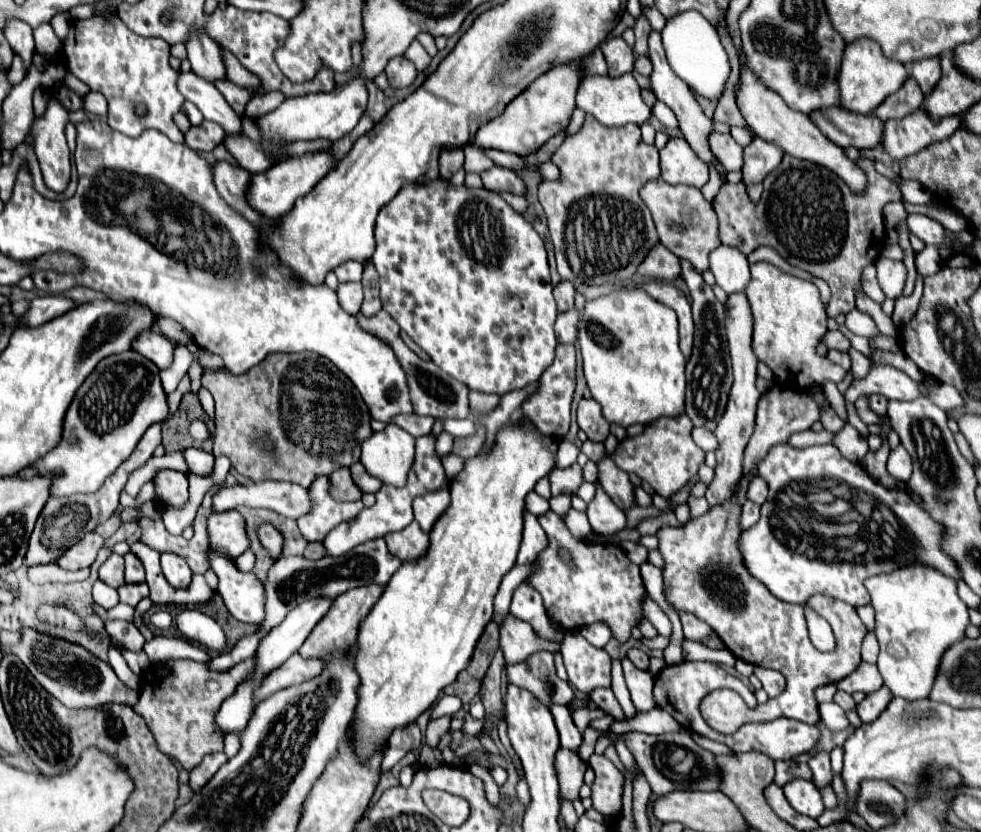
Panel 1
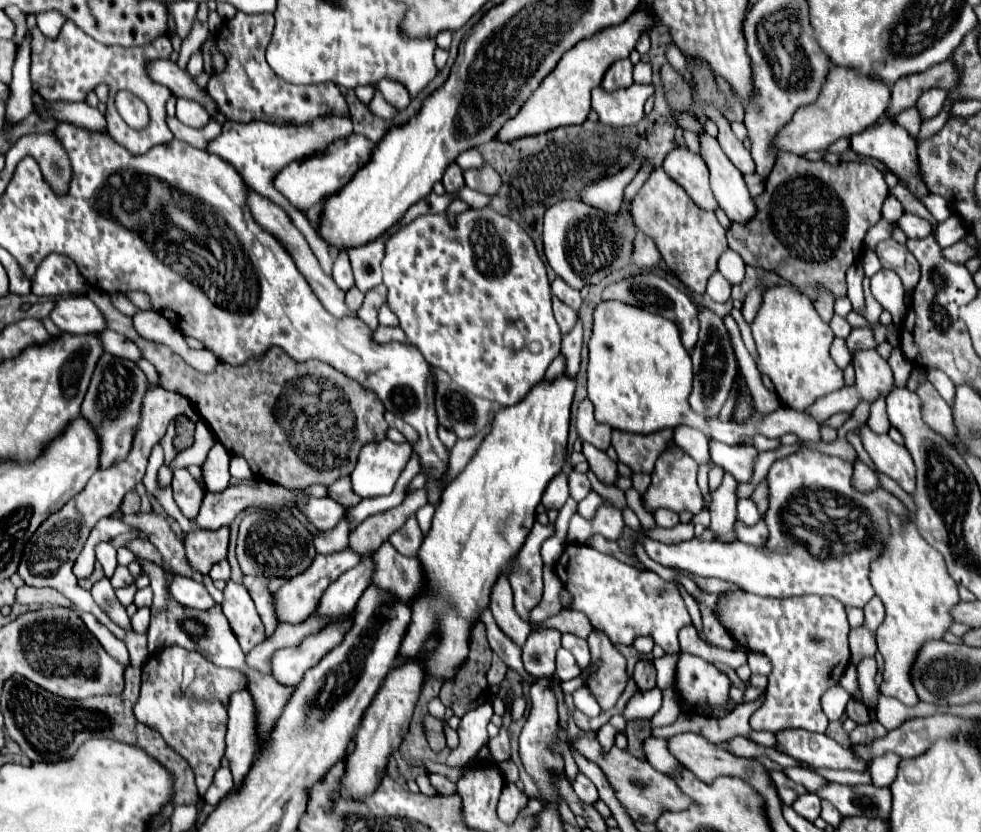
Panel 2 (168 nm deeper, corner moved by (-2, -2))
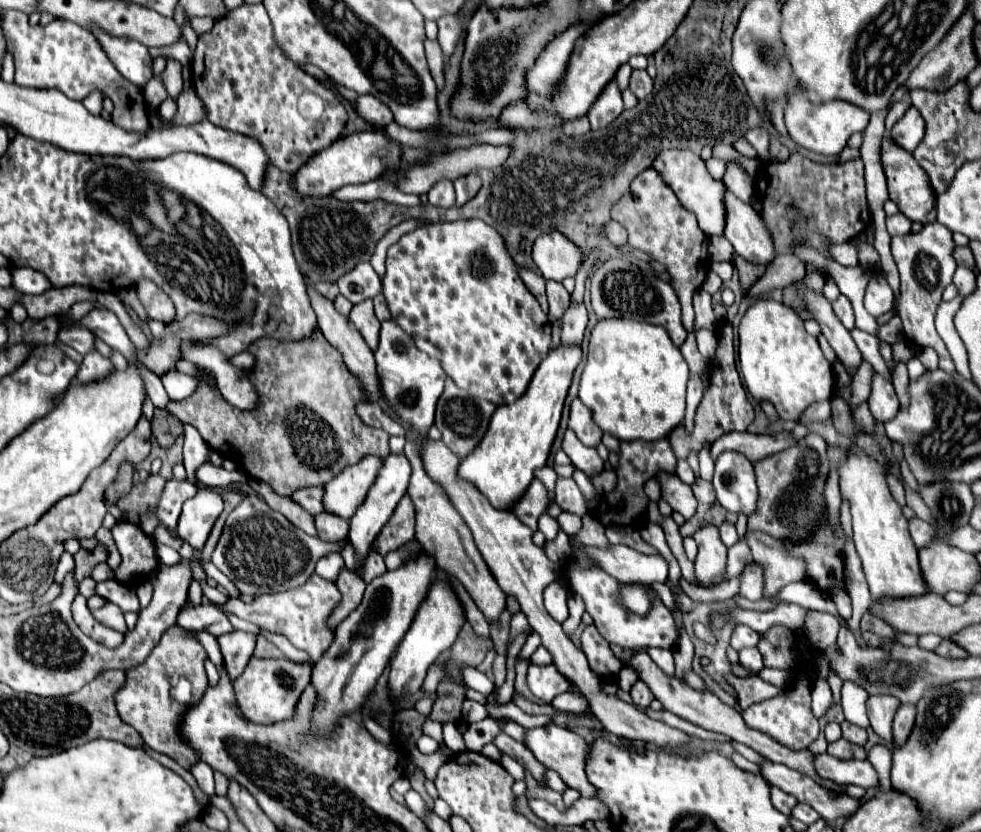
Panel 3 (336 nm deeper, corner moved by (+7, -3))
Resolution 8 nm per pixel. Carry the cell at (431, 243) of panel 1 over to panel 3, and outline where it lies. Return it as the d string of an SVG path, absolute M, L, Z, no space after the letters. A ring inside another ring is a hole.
M455 221L455 223L443 223L443 225L417 227L415 231L409 231L407 235L403 235L387 251L387 275L383 279L383 295L389 303L391 317L397 319L397 323L413 335L413 339L417 341L417 347L421 347L421 351L441 359L441 365L445 367L447 375L457 383L457 387L469 391L471 395L477 395L479 399L489 399L495 405L513 403L525 393L535 369L545 359L545 355L553 343L549 317L541 311L537 299L533 299L533 295L529 293L525 283L521 283L521 279L517 279L517 265L513 263L511 255L505 251L505 243L501 243L501 237L497 235L497 231L493 231L493 227L489 227L481 221Z

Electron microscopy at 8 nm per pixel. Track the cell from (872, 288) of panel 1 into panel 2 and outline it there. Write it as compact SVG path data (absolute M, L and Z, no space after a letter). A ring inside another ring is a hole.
M864 278L864 296L866 296L866 312L864 312L864 316L874 324L874 322L878 322L878 316L882 312L882 304L878 304L878 300L870 292L870 278Z

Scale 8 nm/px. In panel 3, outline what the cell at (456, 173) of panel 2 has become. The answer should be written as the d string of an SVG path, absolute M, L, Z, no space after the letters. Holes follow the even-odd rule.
M441 181L441 183L435 183L431 187L431 191L427 193L429 197L429 205L435 205L435 207L443 207L443 209L449 209L455 205L455 191L453 191L453 183L447 181Z

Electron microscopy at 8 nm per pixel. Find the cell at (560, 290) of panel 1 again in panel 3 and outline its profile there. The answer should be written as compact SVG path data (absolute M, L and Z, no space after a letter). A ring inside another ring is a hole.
M547 281L547 301L549 301L549 319L555 321L565 313L571 295L557 281Z

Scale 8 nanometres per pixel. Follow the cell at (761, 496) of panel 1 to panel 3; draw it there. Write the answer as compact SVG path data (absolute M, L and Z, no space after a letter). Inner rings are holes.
M723 523L719 527L719 537L721 537L725 547L731 547L731 545L737 543L737 531L735 531L735 527L731 523Z

